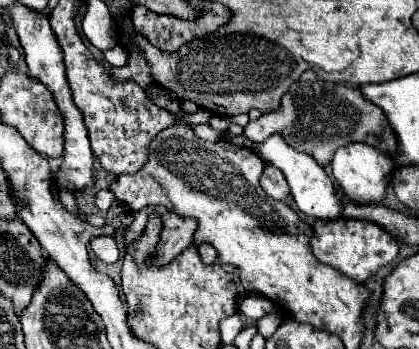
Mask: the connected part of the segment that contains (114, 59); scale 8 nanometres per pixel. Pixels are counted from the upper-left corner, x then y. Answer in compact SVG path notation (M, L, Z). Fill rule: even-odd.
M117 44L114 48L103 52L106 61L115 67L122 67L127 64L128 52L127 50Z

